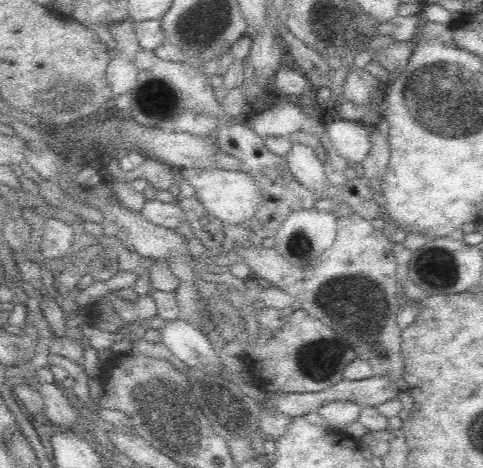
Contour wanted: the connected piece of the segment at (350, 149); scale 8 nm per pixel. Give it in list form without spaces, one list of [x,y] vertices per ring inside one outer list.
[[[335,120],[323,128],[323,137],[332,142],[340,156],[352,160],[352,165],[360,164],[368,156],[372,148],[372,134],[366,125],[357,121]]]

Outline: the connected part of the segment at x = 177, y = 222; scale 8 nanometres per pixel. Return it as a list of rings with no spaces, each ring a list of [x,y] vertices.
[[[150,199],[144,203],[141,209],[139,212],[142,217],[157,226],[176,230],[180,226],[188,225],[186,214],[176,201],[161,202],[157,199]]]

